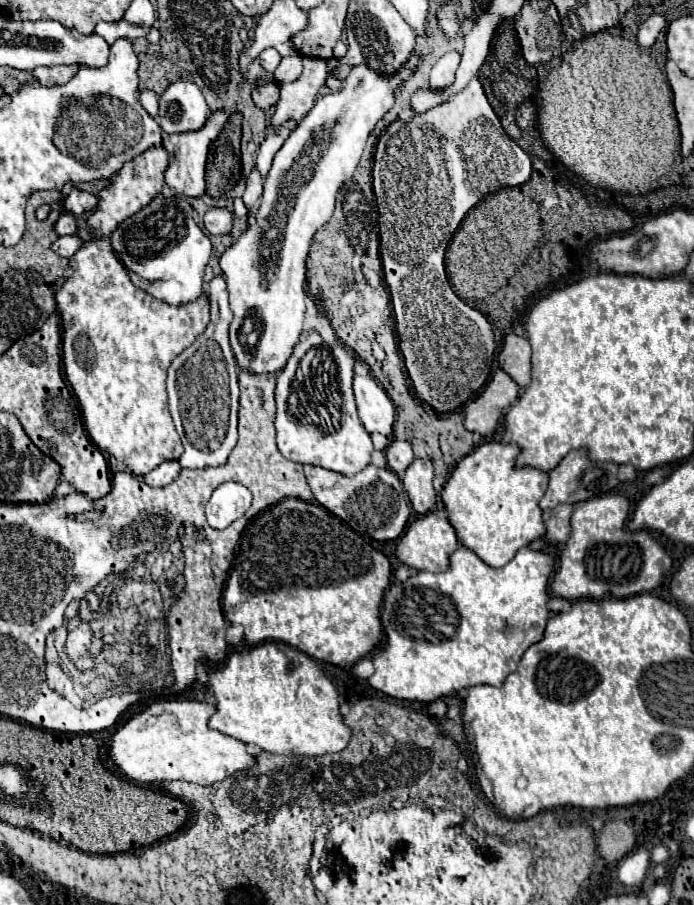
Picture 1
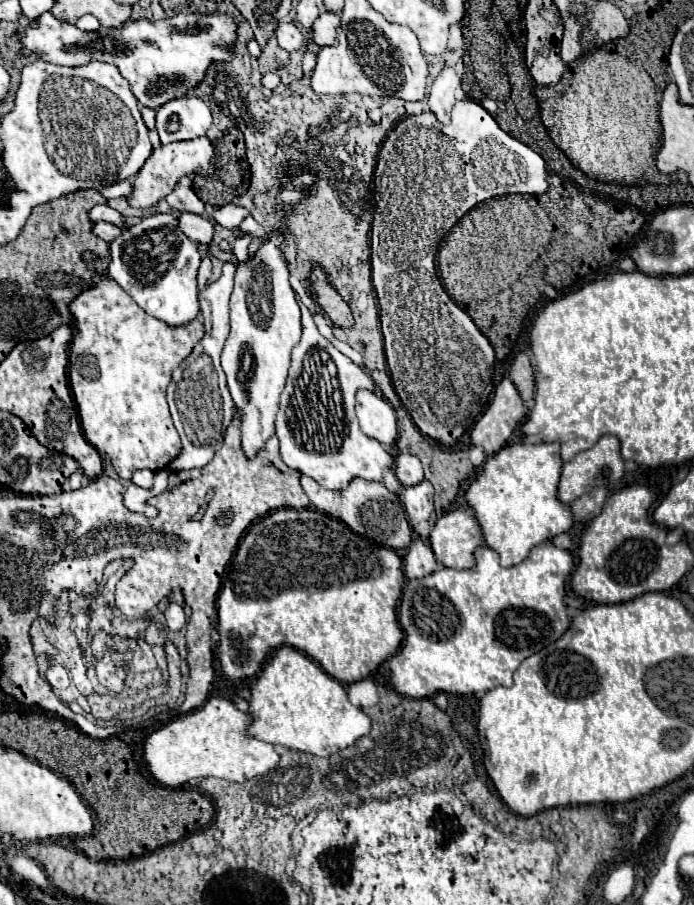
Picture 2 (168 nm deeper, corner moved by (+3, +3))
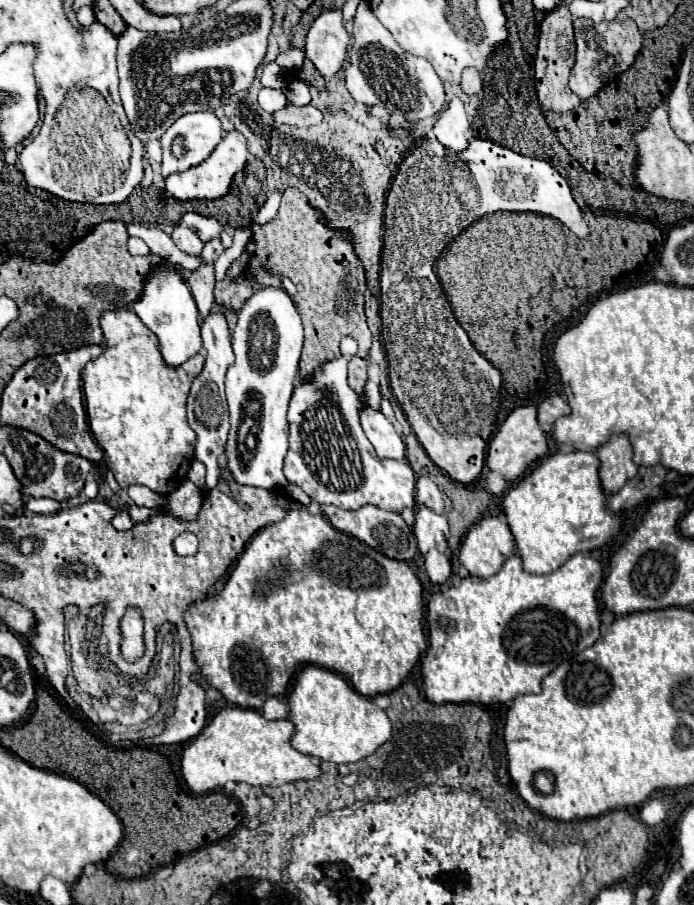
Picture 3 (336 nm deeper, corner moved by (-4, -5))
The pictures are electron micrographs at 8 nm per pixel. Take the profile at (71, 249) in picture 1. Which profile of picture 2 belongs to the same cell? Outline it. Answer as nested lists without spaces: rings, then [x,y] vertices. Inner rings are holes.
[[[154,213],[148,217],[142,217],[138,223],[122,227],[120,237],[108,243],[110,249],[110,263],[108,263],[108,275],[118,281],[118,285],[152,317],[166,321],[168,325],[184,325],[192,321],[200,313],[198,303],[198,267],[202,261],[198,243],[186,237],[178,225],[178,215],[174,213]]]

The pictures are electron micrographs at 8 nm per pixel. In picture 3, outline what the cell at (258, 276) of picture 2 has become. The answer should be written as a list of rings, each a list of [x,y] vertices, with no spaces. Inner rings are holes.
[[[267,287],[261,289],[259,293],[253,293],[239,311],[239,321],[233,333],[235,363],[233,367],[229,367],[225,377],[225,393],[231,421],[229,439],[225,445],[227,471],[239,485],[263,487],[269,491],[287,487],[287,479],[283,477],[281,471],[283,457],[287,453],[287,405],[297,381],[301,347],[303,347],[303,325],[289,295],[277,287]]]

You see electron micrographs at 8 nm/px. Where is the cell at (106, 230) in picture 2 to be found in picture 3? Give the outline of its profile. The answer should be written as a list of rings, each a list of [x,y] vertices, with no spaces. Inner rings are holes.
[[[131,237],[131,239],[129,239],[129,253],[131,253],[131,255],[149,255],[151,251],[149,251],[149,247],[145,245],[143,239]]]

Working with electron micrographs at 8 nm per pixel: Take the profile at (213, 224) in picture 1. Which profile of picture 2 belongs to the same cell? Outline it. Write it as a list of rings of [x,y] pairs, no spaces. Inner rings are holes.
[[[194,213],[180,215],[180,229],[196,243],[210,243],[216,233],[216,225],[208,217]]]

